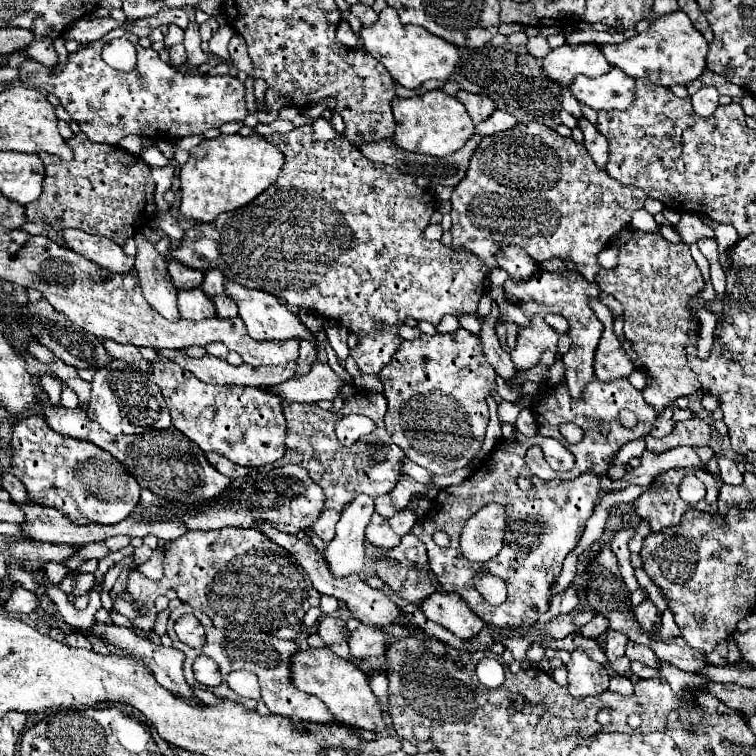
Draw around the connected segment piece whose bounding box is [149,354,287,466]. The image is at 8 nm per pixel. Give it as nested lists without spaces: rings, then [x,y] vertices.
[[[161,354],[151,366],[149,380],[159,386],[169,406],[173,426],[203,452],[223,454],[239,466],[273,464],[285,454],[287,422],[281,396],[265,388],[209,386]]]

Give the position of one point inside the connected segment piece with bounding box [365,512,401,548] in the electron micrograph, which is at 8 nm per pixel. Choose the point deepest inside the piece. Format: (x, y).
(379, 532)

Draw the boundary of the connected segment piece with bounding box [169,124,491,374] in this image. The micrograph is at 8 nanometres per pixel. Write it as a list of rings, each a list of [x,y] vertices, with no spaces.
[[[299,126],[295,130],[291,130],[289,134],[271,134],[265,136],[267,142],[271,142],[273,146],[277,146],[283,154],[285,154],[285,164],[279,172],[279,178],[275,182],[273,188],[267,188],[263,194],[259,194],[253,202],[249,202],[243,208],[237,208],[233,212],[225,212],[217,218],[217,226],[215,222],[209,224],[195,224],[189,230],[185,230],[185,236],[181,240],[181,246],[175,252],[169,252],[171,258],[197,268],[197,270],[211,270],[211,268],[219,268],[229,280],[245,286],[245,288],[257,288],[257,290],[265,290],[269,294],[275,294],[277,298],[281,298],[285,304],[289,306],[299,306],[299,308],[307,308],[319,316],[331,318],[335,322],[341,322],[351,334],[359,336],[359,350],[351,350],[351,358],[357,362],[359,370],[363,370],[365,374],[379,374],[381,368],[391,360],[391,356],[395,354],[397,346],[401,346],[403,338],[399,336],[399,326],[403,326],[403,320],[407,318],[417,318],[417,320],[427,320],[433,326],[437,326],[441,322],[443,316],[451,314],[451,316],[463,316],[463,314],[475,314],[477,312],[477,304],[483,296],[483,292],[487,290],[487,276],[491,272],[489,266],[485,266],[475,254],[471,254],[465,248],[453,248],[453,246],[445,246],[445,244],[433,244],[425,238],[423,230],[429,224],[429,218],[433,214],[433,208],[437,202],[437,198],[429,192],[423,190],[415,184],[413,176],[407,176],[403,172],[399,172],[393,166],[387,164],[377,164],[367,160],[353,144],[349,144],[349,140],[331,140],[331,142],[317,142],[313,140],[313,126]]]

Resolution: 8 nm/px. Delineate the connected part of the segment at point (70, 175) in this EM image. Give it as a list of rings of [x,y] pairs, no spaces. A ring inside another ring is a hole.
[[[83,132],[69,138],[67,144],[73,150],[71,162],[63,162],[45,152],[39,154],[45,166],[43,194],[39,200],[25,206],[27,222],[23,224],[23,230],[29,234],[43,234],[43,224],[45,234],[47,226],[51,232],[79,228],[89,234],[107,236],[123,246],[127,238],[153,220],[157,210],[153,202],[155,184],[149,178],[149,166],[139,156],[133,156],[119,146],[91,142]]]

